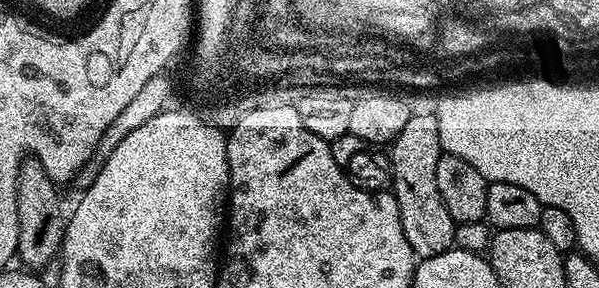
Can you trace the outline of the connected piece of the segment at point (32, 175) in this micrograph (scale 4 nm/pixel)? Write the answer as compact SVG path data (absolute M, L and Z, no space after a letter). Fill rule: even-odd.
M30 158L27 159L22 167L19 168L18 173L18 186L17 186L17 220L20 226L20 238L18 239L18 255L19 261L23 261L23 264L27 269L40 270L48 265L54 258L61 253L63 234L65 232L65 215L60 208L60 200L58 198L57 185L53 180L47 178L46 171L43 170L42 164L37 160Z

